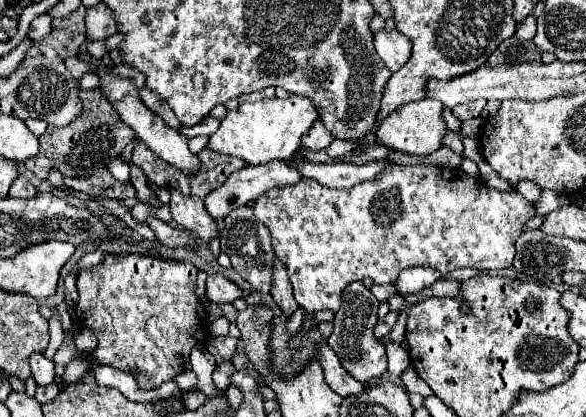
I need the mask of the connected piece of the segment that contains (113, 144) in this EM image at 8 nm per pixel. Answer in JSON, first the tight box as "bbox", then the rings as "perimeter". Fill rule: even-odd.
{"bbox":[24,88,136,180],"perimeter":[[[80,88],[79,95],[82,100],[82,114],[68,126],[48,126],[46,132],[38,138],[40,152],[36,154],[36,158],[24,162],[24,166],[32,170],[40,180],[48,180],[50,170],[58,170],[62,176],[88,178],[98,170],[106,168],[108,160],[120,156],[124,148],[136,138],[134,130],[120,120],[118,112],[112,108],[112,104],[104,98],[102,92]]]}

